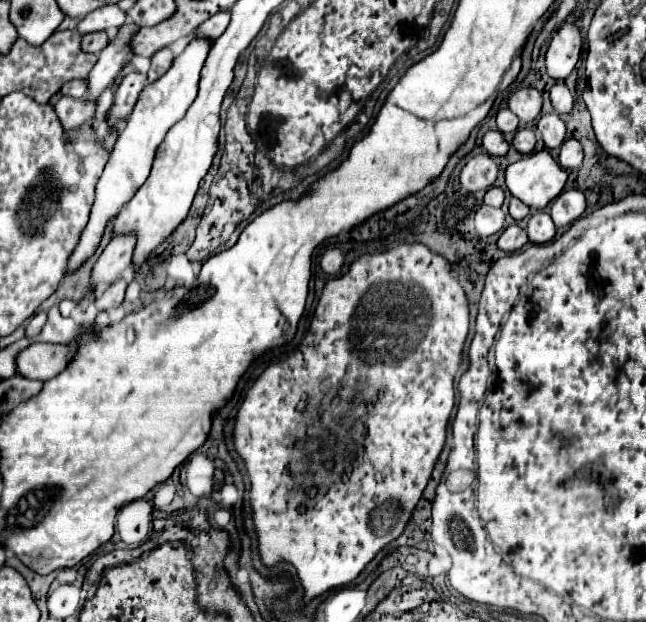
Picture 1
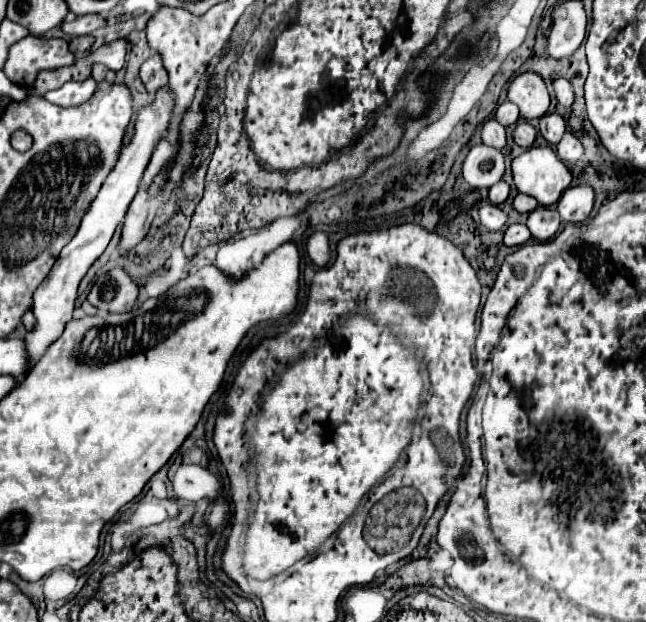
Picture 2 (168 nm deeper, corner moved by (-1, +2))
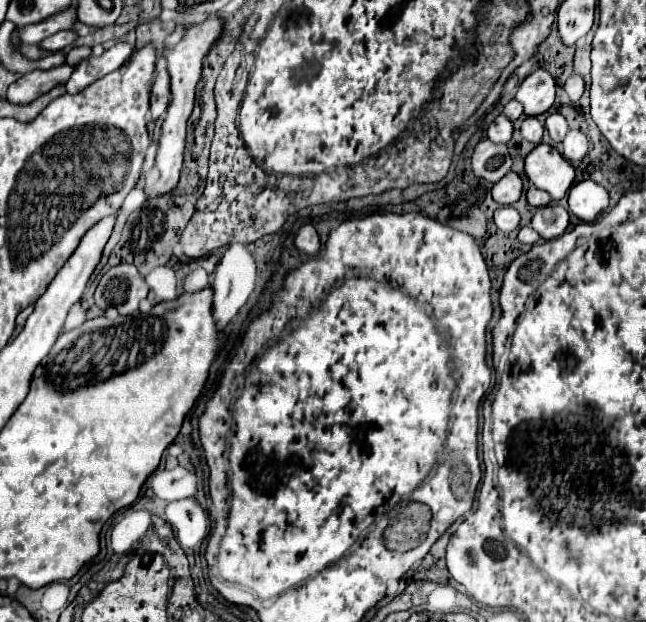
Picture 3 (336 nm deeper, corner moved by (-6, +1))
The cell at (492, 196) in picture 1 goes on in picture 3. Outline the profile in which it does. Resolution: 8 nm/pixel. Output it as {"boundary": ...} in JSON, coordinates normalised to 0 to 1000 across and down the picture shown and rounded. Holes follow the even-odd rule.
{"boundary":[[[785,278],[772,294],[763,297],[763,320],[772,330],[794,330],[810,307],[810,291],[800,278]]]}

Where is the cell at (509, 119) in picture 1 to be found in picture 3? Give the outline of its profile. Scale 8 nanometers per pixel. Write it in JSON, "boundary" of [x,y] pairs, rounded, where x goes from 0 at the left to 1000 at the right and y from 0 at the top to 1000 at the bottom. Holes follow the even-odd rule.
{"boundary":[[[788,162],[785,169],[782,169],[782,175],[779,175],[779,185],[788,191],[788,195],[800,195],[807,185],[810,185],[810,172],[803,169],[803,162]]]}

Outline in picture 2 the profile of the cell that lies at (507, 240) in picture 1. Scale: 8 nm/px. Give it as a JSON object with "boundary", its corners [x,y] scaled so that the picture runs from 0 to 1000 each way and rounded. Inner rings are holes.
{"boundary":[[[793,360],[786,363],[786,370],[780,373],[780,392],[783,395],[808,395],[824,383],[820,370],[814,367],[814,360]]]}

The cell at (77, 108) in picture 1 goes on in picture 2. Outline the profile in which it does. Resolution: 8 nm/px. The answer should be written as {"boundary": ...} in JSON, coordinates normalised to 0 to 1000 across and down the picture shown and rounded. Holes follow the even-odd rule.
{"boundary":[[[139,122],[127,132],[102,132],[96,141],[90,145],[80,145],[74,148],[68,158],[77,161],[80,167],[90,167],[90,170],[121,170],[121,167],[130,167],[133,161],[139,161],[139,154],[146,151],[149,145],[149,129]]]}

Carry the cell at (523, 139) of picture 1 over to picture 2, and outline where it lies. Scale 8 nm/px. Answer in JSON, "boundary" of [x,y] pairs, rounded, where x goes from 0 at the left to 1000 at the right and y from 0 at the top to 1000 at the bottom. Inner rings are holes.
{"boundary":[[[802,196],[799,199],[799,209],[796,209],[796,228],[802,235],[811,235],[811,238],[820,238],[827,232],[827,222],[830,222],[830,209],[824,199],[817,196]]]}

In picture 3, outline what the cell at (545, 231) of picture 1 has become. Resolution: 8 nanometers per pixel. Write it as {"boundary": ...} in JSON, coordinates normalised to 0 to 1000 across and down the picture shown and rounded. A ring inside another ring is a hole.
{"boundary":[[[850,326],[844,333],[834,333],[825,346],[822,365],[841,381],[841,384],[859,384],[875,375],[881,362],[881,342],[862,326]]]}

